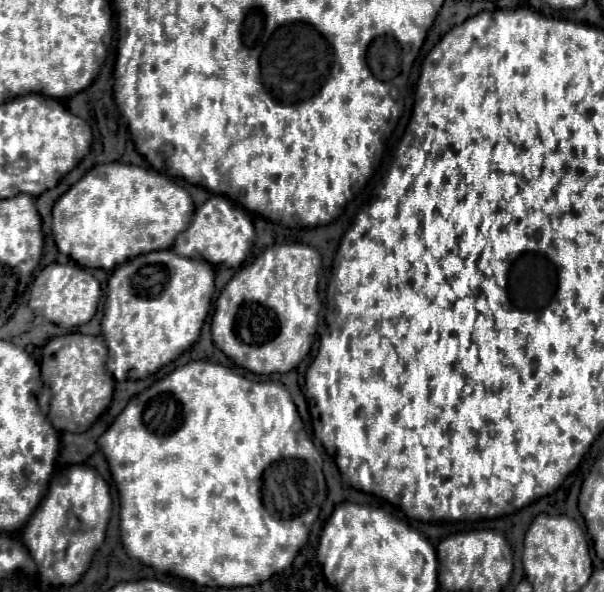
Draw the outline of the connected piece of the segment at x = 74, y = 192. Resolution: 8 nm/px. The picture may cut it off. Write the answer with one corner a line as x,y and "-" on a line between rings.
109,162
91,168
77,184
73,184
53,206
53,236
61,254
73,258
85,268
113,270
129,258
155,250
171,248
177,234
181,234
193,218
193,200
181,186
151,168
135,164

